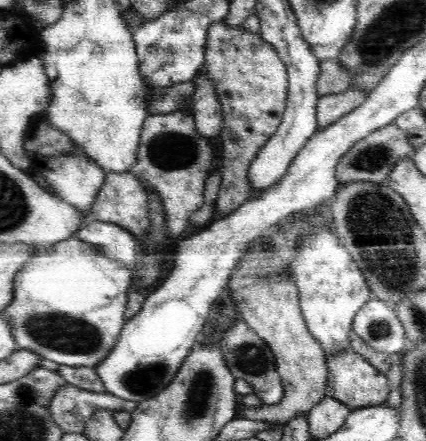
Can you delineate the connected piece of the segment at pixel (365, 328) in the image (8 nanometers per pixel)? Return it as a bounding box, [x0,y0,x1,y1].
[352,295,408,353]

